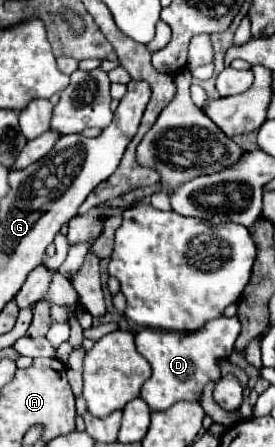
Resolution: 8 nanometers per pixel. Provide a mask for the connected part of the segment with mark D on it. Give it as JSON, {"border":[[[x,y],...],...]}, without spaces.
{"border":[[[221,316],[207,322],[201,330],[181,334],[181,332],[163,332],[163,330],[141,330],[135,336],[137,350],[147,358],[153,368],[151,378],[141,388],[141,398],[149,404],[151,410],[167,410],[169,406],[185,400],[199,402],[205,384],[221,378],[217,360],[227,358],[233,350],[233,344],[241,332],[241,322],[237,316]]]}

